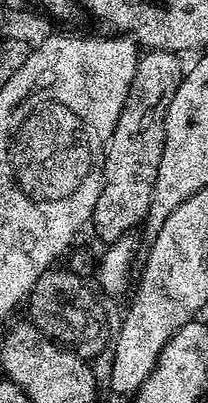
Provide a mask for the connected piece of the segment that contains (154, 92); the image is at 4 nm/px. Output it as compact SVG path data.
M149 49L141 56L136 68L128 98L122 107L122 115L118 115L112 140L108 142L104 154L104 182L98 195L98 203L92 212L91 224L96 225L96 233L106 241L104 243L113 243L129 236L133 232L132 228L135 225L137 228L148 213L150 199L154 195L154 179L158 179L158 163L162 163L166 111L170 111L170 99L174 99L174 91L178 91L186 72L186 65L183 65L180 59L182 57L179 52Z

